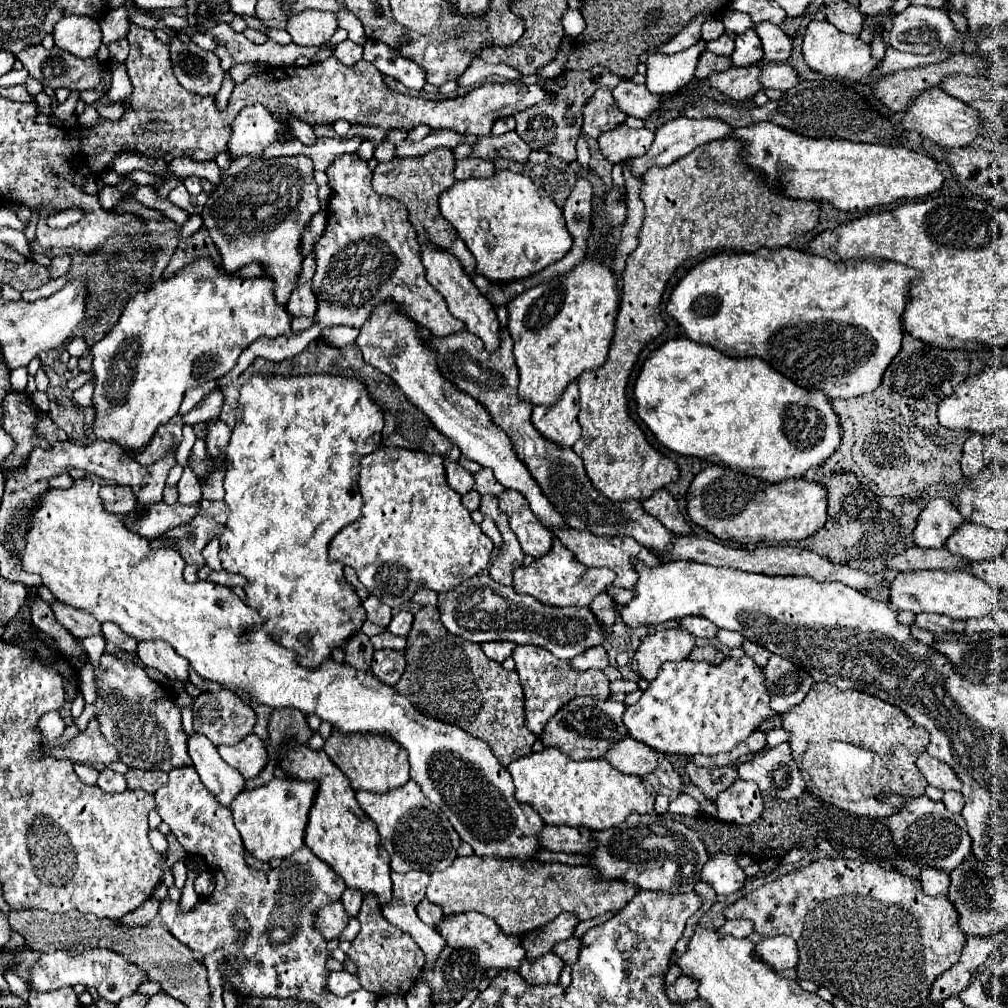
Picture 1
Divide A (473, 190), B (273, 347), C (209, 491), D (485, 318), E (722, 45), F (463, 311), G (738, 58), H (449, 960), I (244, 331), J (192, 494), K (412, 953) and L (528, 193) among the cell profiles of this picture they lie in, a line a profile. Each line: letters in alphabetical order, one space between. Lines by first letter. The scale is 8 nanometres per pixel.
A L
B
C
D F
E
G
H
I
J
K

